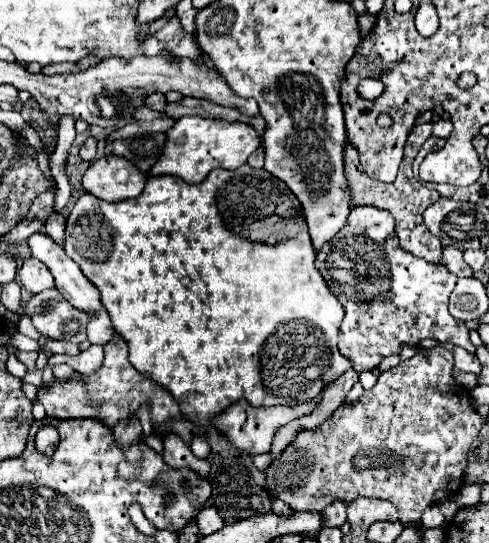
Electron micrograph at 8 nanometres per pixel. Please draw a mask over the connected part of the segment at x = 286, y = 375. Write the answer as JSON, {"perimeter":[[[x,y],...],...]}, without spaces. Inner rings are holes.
{"perimeter":[[[248,164],[236,168],[236,170],[222,170],[216,168],[206,176],[200,184],[186,184],[178,176],[150,176],[146,180],[146,188],[138,198],[122,200],[118,204],[106,204],[98,200],[96,196],[82,194],[80,200],[74,204],[72,214],[66,222],[66,240],[64,250],[66,254],[80,266],[84,276],[100,290],[102,304],[108,308],[114,330],[126,340],[128,344],[128,360],[130,364],[146,378],[158,382],[162,388],[166,388],[174,400],[178,402],[182,414],[198,426],[200,434],[196,434],[190,442],[190,448],[194,456],[206,458],[210,452],[206,432],[212,426],[214,416],[222,414],[230,404],[238,400],[248,400],[252,406],[296,406],[302,402],[314,400],[328,384],[332,384],[340,374],[350,370],[350,360],[346,360],[336,346],[338,340],[338,328],[344,318],[342,304],[332,296],[326,280],[320,276],[320,272],[314,268],[314,246],[308,236],[306,216],[302,210],[302,204],[294,194],[290,196],[284,188],[284,182],[272,176],[266,170],[256,170]]]}

